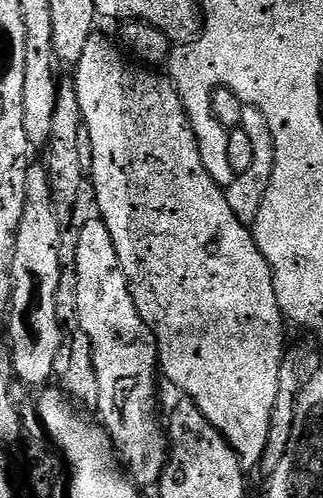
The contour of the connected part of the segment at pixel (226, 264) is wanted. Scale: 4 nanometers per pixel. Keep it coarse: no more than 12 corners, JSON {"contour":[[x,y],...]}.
{"contour":[[101,32],[72,75],[132,300],[243,467],[284,315],[174,83]]}

